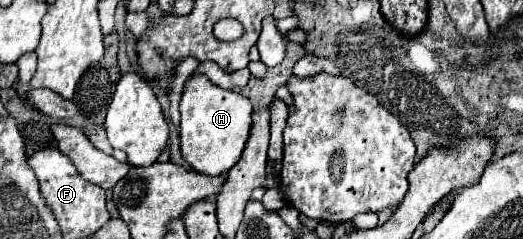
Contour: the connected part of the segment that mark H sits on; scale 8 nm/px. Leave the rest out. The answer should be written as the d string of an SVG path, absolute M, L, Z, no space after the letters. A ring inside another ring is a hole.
M194 73L184 83L180 101L180 149L188 165L204 175L220 175L230 171L240 159L252 125L252 105L248 97L220 89L206 75Z

